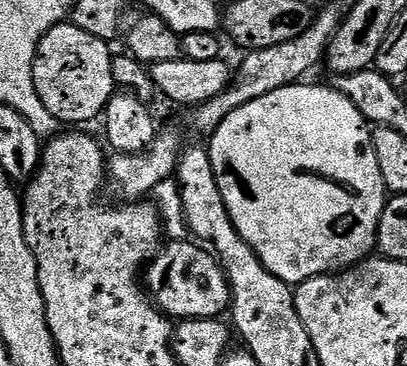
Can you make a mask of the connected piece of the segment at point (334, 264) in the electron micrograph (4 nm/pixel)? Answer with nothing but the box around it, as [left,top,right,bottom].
[207,83,387,286]

